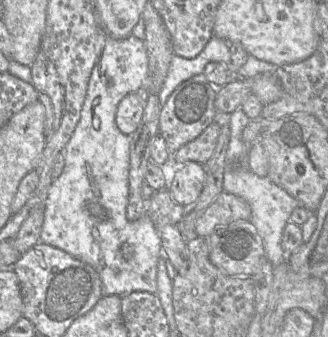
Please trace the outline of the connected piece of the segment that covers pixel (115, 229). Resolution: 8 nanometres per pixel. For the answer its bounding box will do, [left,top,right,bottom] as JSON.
[40,21,165,297]

